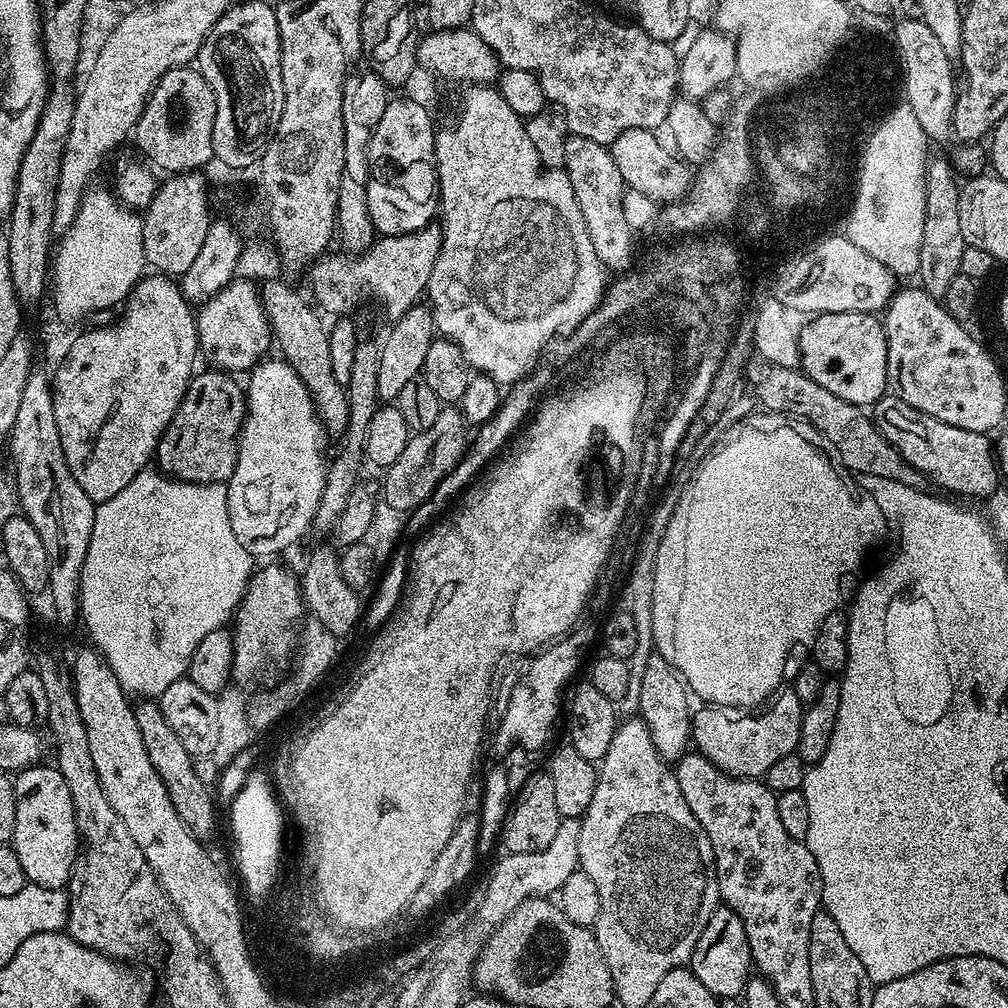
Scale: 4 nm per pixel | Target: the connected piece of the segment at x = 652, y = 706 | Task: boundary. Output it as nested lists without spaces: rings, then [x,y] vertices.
[[[652,654],[652,657],[645,662],[644,669],[638,672],[638,688],[639,684],[639,719],[648,725],[650,738],[654,738],[654,746],[660,757],[675,762],[689,751],[692,738],[693,709],[688,708],[689,689],[674,665],[666,662],[666,658],[659,654]]]

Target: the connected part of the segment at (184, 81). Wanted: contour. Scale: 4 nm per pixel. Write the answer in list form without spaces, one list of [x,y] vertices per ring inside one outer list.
[[[192,66],[171,68],[169,72],[162,74],[162,78],[148,96],[146,106],[134,129],[134,140],[136,136],[137,146],[164,171],[164,174],[200,170],[205,167],[203,164],[207,160],[213,159],[212,135],[214,134],[215,113],[216,99],[212,93],[212,87],[206,82],[204,75]]]

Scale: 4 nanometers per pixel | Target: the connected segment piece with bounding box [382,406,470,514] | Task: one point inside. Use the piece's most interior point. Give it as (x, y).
(430, 454)

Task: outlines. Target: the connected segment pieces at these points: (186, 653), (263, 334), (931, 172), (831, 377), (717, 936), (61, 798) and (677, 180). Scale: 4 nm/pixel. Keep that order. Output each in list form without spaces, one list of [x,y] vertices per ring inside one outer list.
[[[145,470],[139,472],[127,484],[125,490],[120,490],[114,498],[103,501],[97,507],[94,534],[90,534],[90,550],[86,550],[86,562],[82,566],[79,615],[82,617],[82,624],[84,620],[84,628],[88,631],[89,638],[93,640],[89,641],[104,657],[105,663],[108,664],[114,678],[118,678],[124,693],[132,698],[159,698],[166,690],[166,686],[185,679],[188,663],[198,642],[202,642],[202,638],[206,638],[210,630],[223,628],[233,619],[240,599],[244,597],[244,591],[248,589],[248,582],[252,578],[254,571],[252,564],[254,558],[244,549],[242,542],[238,542],[230,526],[228,489],[224,484],[191,484],[185,480],[166,476],[159,470]]]
[[[233,279],[214,298],[210,298],[206,303],[199,305],[195,313],[197,338],[199,340],[199,351],[205,356],[208,355],[213,360],[217,369],[229,374],[244,374],[256,367],[261,360],[269,355],[268,347],[271,349],[274,344],[272,327],[268,324],[268,316],[264,313],[264,304],[260,301],[259,287],[248,280]]]
[[[929,161],[926,180],[926,219],[923,222],[922,243],[919,251],[919,270],[917,279],[924,292],[936,299],[943,299],[951,279],[960,273],[962,253],[967,244],[962,238],[959,225],[958,198],[960,186],[956,184],[953,165],[948,161]]]
[[[871,312],[813,315],[800,332],[800,368],[846,402],[875,405],[890,388],[888,339],[881,317]]]
[[[716,907],[694,946],[690,970],[698,978],[698,982],[702,982],[706,990],[710,990],[710,994],[725,998],[739,997],[743,993],[753,968],[752,951],[746,938],[746,926],[742,926],[742,918],[738,918],[738,914],[734,914],[730,907]]]
[[[44,762],[19,769],[15,773],[14,783],[16,817],[10,846],[18,854],[18,862],[22,862],[24,879],[43,888],[63,889],[72,877],[78,851],[76,815],[74,802],[70,798],[70,786],[66,786],[66,778],[62,778],[59,768],[47,768]]]
[[[631,128],[618,133],[612,139],[610,151],[614,158],[614,166],[618,166],[618,174],[622,174],[628,188],[638,190],[638,194],[646,194],[646,198],[657,201],[661,205],[672,206],[689,195],[694,184],[694,172],[667,143],[664,145],[656,135],[655,131],[647,128]]]

